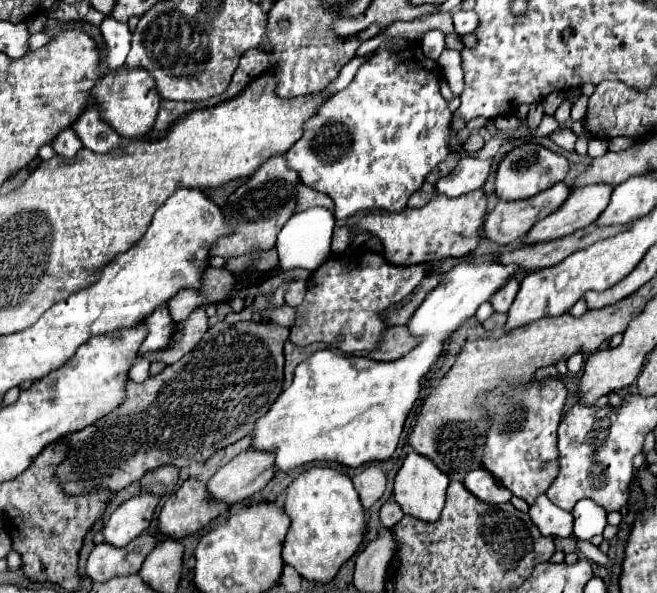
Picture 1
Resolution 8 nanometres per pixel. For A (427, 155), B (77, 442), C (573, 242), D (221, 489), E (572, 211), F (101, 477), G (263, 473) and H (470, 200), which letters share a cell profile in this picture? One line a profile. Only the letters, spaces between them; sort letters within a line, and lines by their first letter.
A
B F
C
D G
E
H

